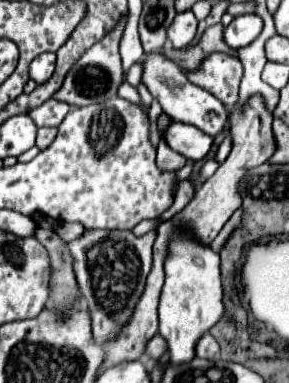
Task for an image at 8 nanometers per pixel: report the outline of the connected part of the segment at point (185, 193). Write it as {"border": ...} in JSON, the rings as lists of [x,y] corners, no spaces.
{"border":[[[184,179],[184,181],[180,181],[178,183],[178,189],[176,189],[176,199],[174,199],[174,205],[160,217],[162,221],[164,219],[170,219],[170,217],[174,217],[178,211],[182,211],[190,201],[192,201],[192,197],[194,197],[194,185],[188,181],[188,179]]]}

